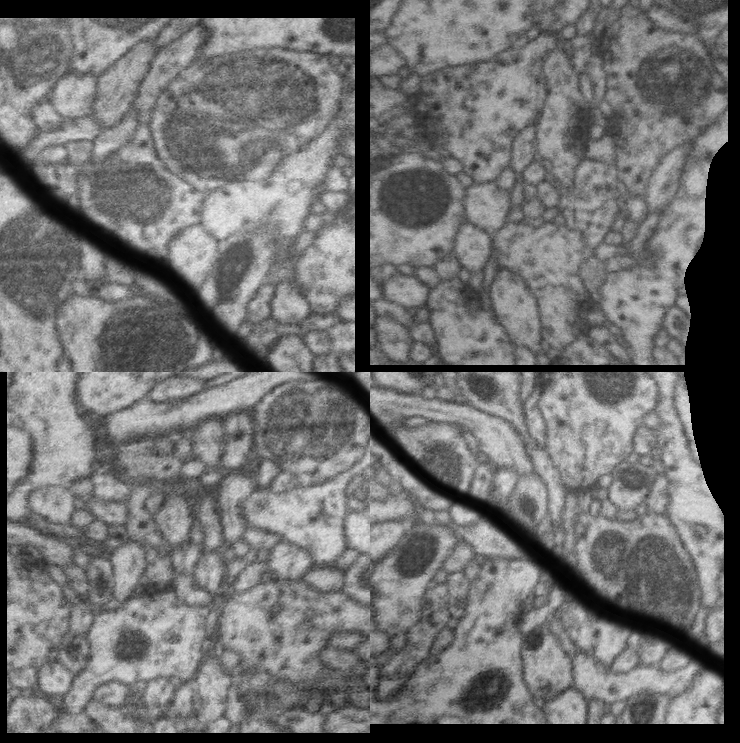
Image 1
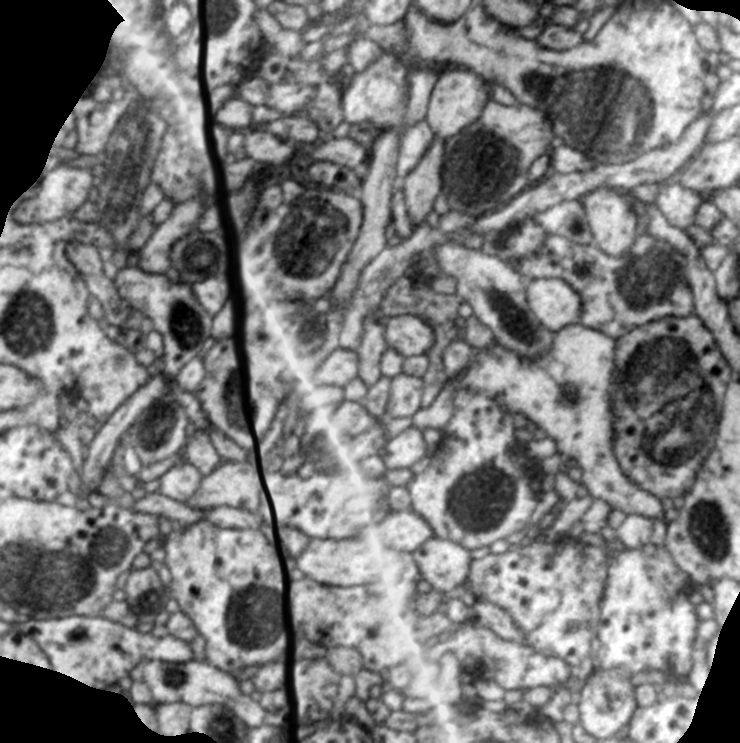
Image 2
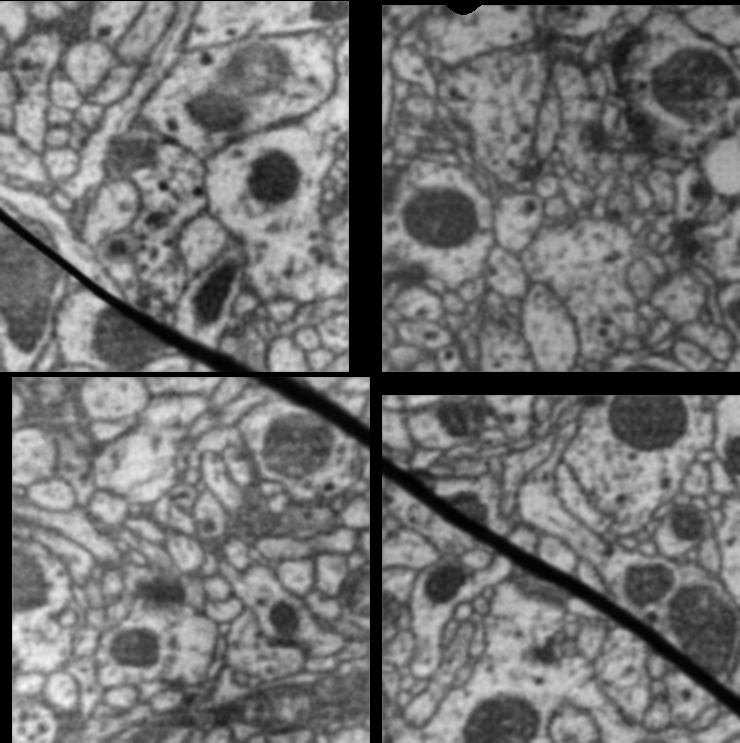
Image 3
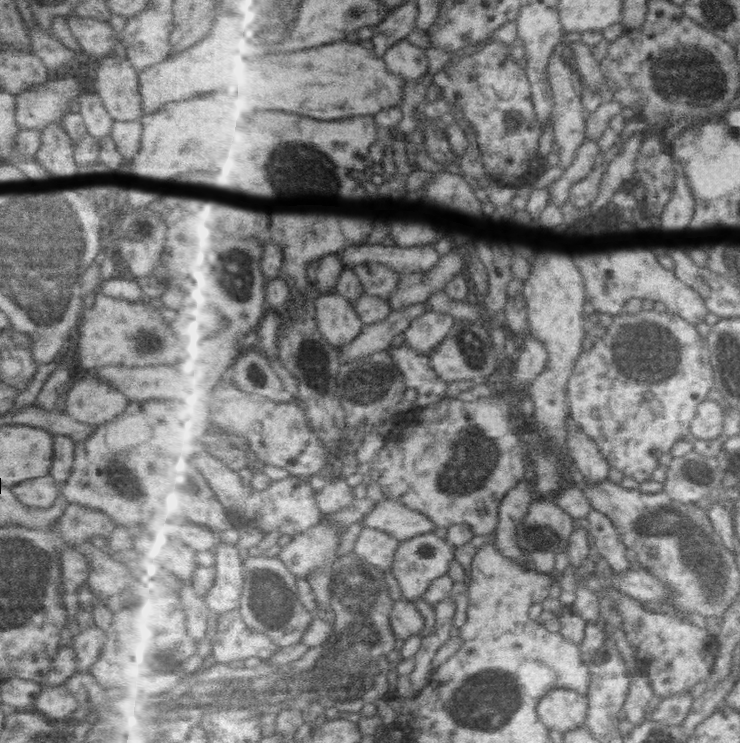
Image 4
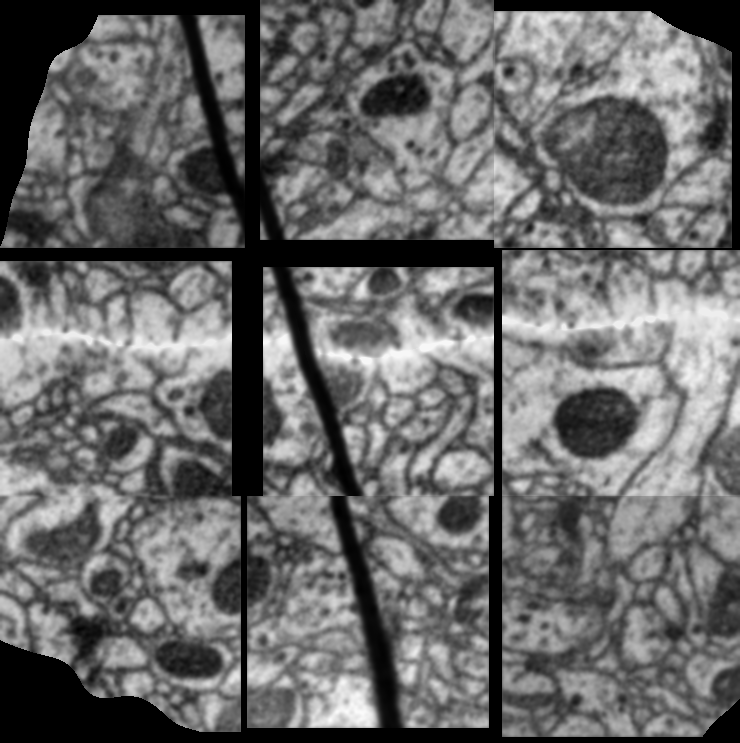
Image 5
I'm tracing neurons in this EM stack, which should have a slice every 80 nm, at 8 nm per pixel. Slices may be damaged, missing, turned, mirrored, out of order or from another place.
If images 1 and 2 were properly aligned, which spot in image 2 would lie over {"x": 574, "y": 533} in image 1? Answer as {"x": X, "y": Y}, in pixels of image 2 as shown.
{"x": 138, "y": 516}

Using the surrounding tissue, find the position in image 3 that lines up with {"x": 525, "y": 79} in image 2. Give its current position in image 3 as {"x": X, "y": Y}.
{"x": 26, "y": 342}

